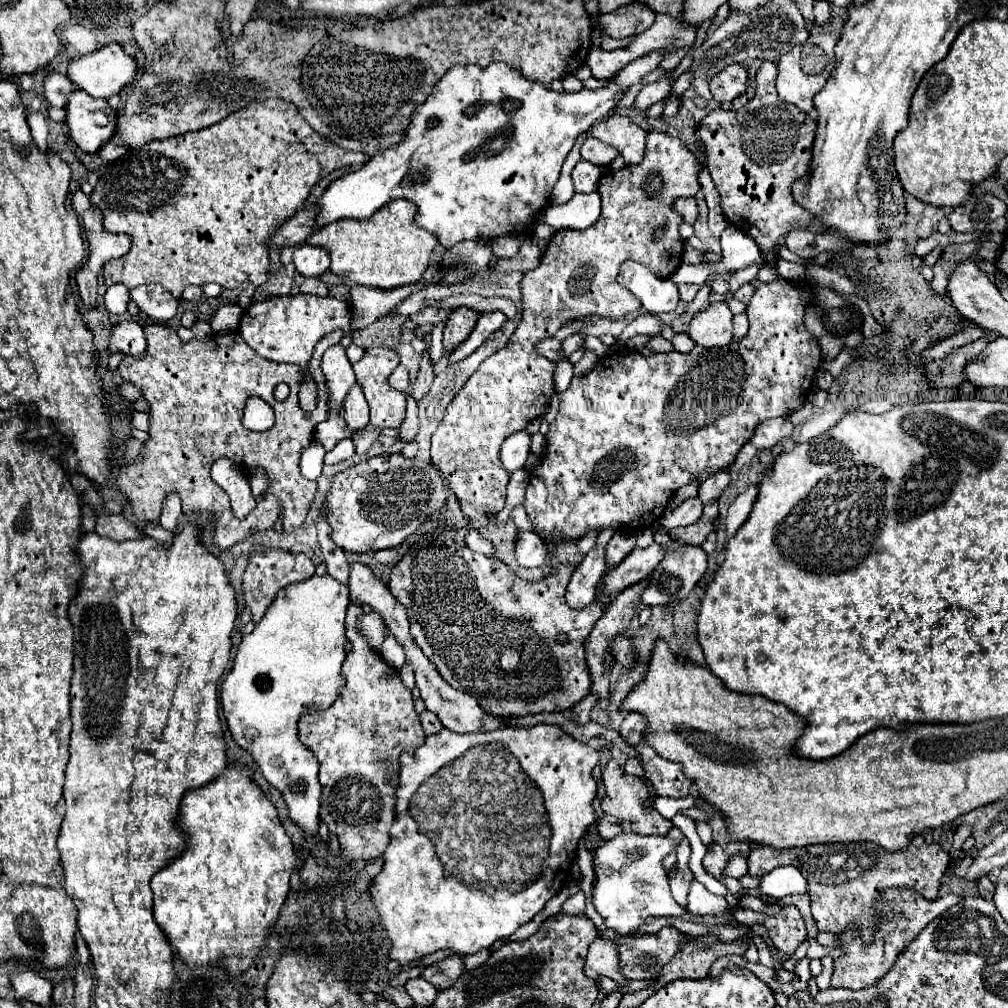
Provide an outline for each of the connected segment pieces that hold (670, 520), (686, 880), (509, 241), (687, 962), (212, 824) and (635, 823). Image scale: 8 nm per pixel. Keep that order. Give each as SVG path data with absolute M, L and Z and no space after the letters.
M694 497L694 499L684 501L674 511L664 511L660 523L668 529L674 529L674 527L684 527L684 525L696 523L700 519L700 515L702 515L702 503L698 497Z
M676 871L674 877L670 877L670 887L672 887L672 897L676 899L676 903L680 903L682 907L688 905L688 885L692 881L692 875L682 875L682 871Z
M506 235L506 237L490 241L490 245L492 245L492 251L494 251L496 259L510 259L510 257L514 257L520 251L522 243L514 235Z
M718 941L714 947L710 947L708 951L702 951L698 949L696 945L692 943L686 943L682 945L682 949L676 953L676 957L662 969L660 977L658 977L658 985L654 989L660 989L664 987L666 983L674 981L674 979L682 979L682 977L688 977L688 979L702 979L706 977L710 965L718 959L718 957L724 957L724 955L742 955L744 953L744 945L738 943L738 941L730 941L730 943L724 943L724 941Z
M234 761L228 763L226 769L212 781L206 783L204 787L198 789L190 789L184 793L182 803L180 803L180 811L176 817L176 829L184 835L186 841L186 849L180 857L172 859L164 869L160 869L154 877L152 877L152 893L154 893L154 919L160 925L160 929L166 933L166 937L170 939L172 947L178 951L180 959L188 965L208 965L214 961L220 961L220 965L224 965L230 973L240 973L244 969L248 969L254 963L254 957L262 951L266 935L270 933L270 927L276 923L278 919L278 911L290 891L290 875L296 867L296 853L294 853L294 845L290 841L290 837L286 835L280 819L278 819L278 811L276 807L270 803L270 799L264 795L264 791L258 787L258 783L252 779L252 771L246 763L242 761Z
M610 759L602 771L602 779L604 779L604 785L606 785L606 797L602 801L602 809L606 815L612 815L618 819L618 825L622 827L624 833L644 833L644 835L650 835L650 833L664 833L664 827L666 831L670 831L672 827L672 821L664 819L654 805L646 805L652 795L648 791L648 787L634 775L628 775L624 773L618 763L614 759Z

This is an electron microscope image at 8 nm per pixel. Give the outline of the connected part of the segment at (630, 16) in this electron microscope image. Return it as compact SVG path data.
M634 1L630 5L618 7L614 13L600 15L600 29L616 39L632 37L634 33L646 31L654 23L654 17L656 17L654 11Z

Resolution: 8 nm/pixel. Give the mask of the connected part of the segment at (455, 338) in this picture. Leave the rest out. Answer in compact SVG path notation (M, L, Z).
M458 307L452 311L450 319L446 321L446 329L444 329L444 353L448 355L448 351L452 351L452 347L458 347L460 343L464 343L464 339L472 333L472 327L478 321L478 313L466 307Z

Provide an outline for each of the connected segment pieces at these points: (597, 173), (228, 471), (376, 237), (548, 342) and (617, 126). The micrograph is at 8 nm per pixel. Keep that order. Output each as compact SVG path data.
M578 161L576 167L572 169L572 179L574 187L578 193L592 193L598 189L598 179L602 177L604 169L596 167L594 163L588 161Z
M218 459L212 465L212 479L230 495L232 501L232 513L236 517L246 517L256 501L252 497L252 489L250 483L246 481L244 473L240 471L240 467L236 467L230 459Z
M406 199L390 201L370 219L334 221L306 239L308 245L322 247L330 255L330 271L342 275L356 285L394 289L420 281L428 267L428 257L438 245L436 237L414 223L416 205Z
M544 339L544 341L540 341L540 343L536 345L536 351L538 351L540 355L548 357L548 359L554 361L554 363L558 363L560 359L564 359L564 357L560 355L560 341L556 341L556 339Z
M610 115L608 119L594 125L586 135L594 135L608 145L620 149L620 155L624 157L626 165L638 165L644 157L644 145L646 145L646 131L632 123L628 117Z

